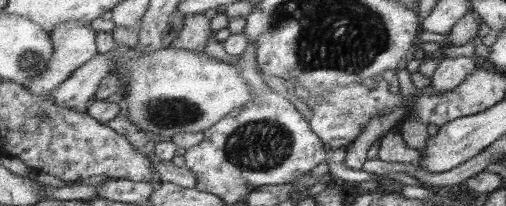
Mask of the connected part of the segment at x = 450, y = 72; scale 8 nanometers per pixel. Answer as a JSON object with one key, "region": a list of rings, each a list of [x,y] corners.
{"region":[[[478,56],[473,57],[442,57],[431,79],[431,91],[444,93],[458,87],[482,61]]]}

